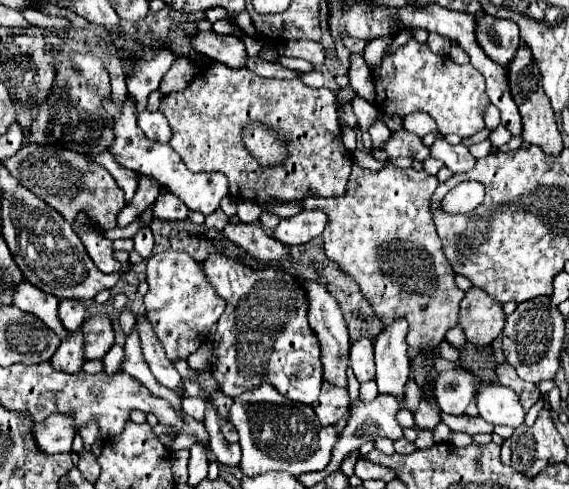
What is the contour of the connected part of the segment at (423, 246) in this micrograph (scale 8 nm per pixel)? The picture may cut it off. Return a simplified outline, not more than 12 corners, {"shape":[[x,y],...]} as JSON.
{"shape":[[353,165],[327,257],[383,325],[435,347],[465,295],[429,213],[435,177]]}

